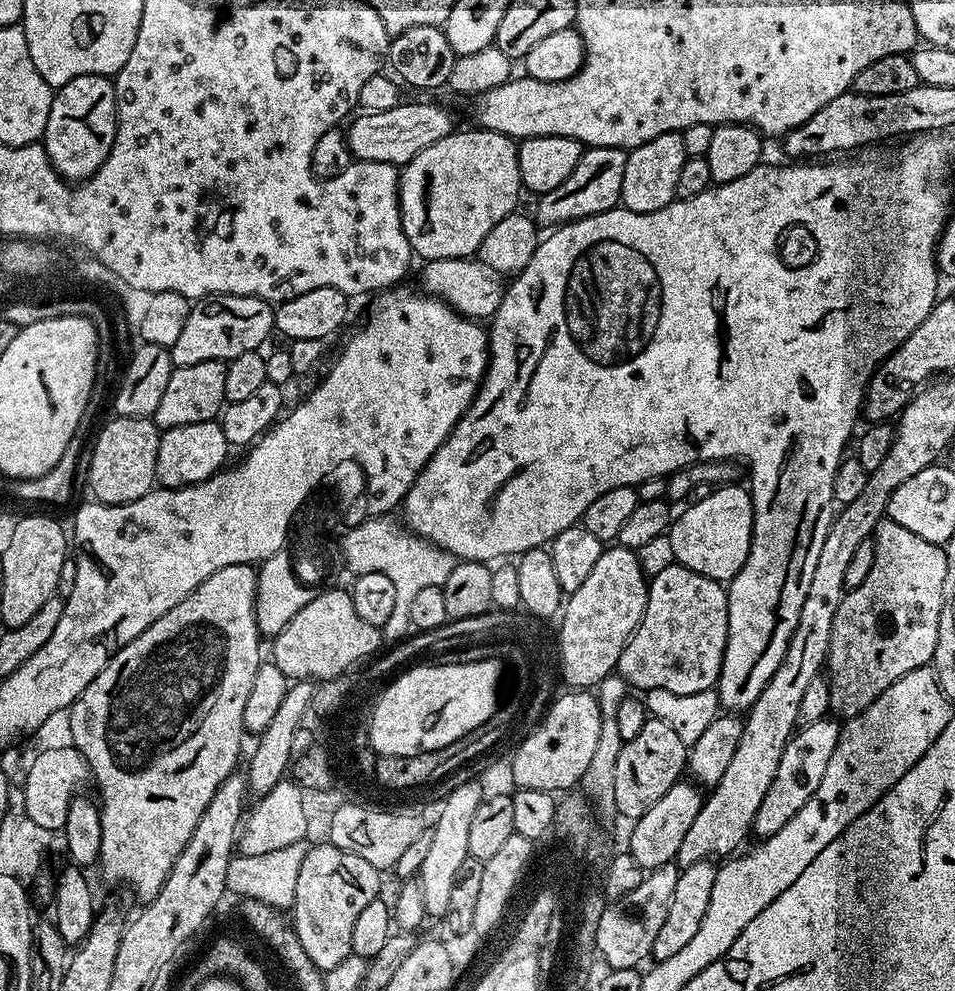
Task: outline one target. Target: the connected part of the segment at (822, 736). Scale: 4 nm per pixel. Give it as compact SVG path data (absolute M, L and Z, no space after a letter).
M825 718L818 722L797 727L791 738L786 742L786 750L782 750L782 762L778 762L778 774L774 774L774 780L770 782L770 788L762 797L762 804L758 806L758 812L754 814L751 835L763 838L770 834L776 834L810 802L814 790L822 782L822 774L826 774L826 766L838 746L841 721L836 718Z

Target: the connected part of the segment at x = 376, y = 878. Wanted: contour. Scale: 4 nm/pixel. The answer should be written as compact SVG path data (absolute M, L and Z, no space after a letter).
M331 842L309 847L298 873L290 919L298 934L298 942L302 942L302 950L306 950L310 962L314 962L321 972L333 970L352 955L354 922L358 922L358 914L381 895L380 876L381 869L370 866L366 858L358 858L358 854L350 854Z

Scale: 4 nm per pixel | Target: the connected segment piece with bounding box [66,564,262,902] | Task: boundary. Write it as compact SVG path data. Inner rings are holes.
M235 564L226 566L206 582L202 582L189 594L174 610L162 614L158 622L154 622L138 638L134 638L124 648L115 649L111 653L108 665L78 694L78 698L67 709L68 732L72 735L71 747L77 748L84 756L84 761L88 764L88 771L91 779L96 779L96 788L100 791L100 821L102 822L102 846L100 847L100 859L98 869L104 875L104 880L108 884L121 884L124 888L129 888L140 902L152 900L162 890L178 854L190 842L190 834L194 834L194 826L198 826L198 820L206 811L206 806L210 806L210 798L226 782L226 778L237 771L236 759L240 756L240 743L246 739L244 731L244 719L242 710L246 710L246 698L250 694L250 686L254 686L254 674L258 674L262 663L260 657L260 643L262 637L256 625L256 578L258 572L251 564Z

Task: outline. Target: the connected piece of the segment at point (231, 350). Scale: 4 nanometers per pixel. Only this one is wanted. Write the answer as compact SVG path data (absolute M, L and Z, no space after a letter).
M216 294L215 296L205 296L193 303L190 314L186 318L186 327L182 329L182 335L178 337L178 342L174 342L174 346L170 350L172 353L173 365L177 368L185 368L186 366L194 366L198 362L206 362L207 360L222 360L230 361L238 358L238 354L246 354L247 352L257 351L261 346L260 343L267 338L268 335L273 335L276 326L276 313L273 305L269 301L258 298L257 296L235 296L234 294Z

